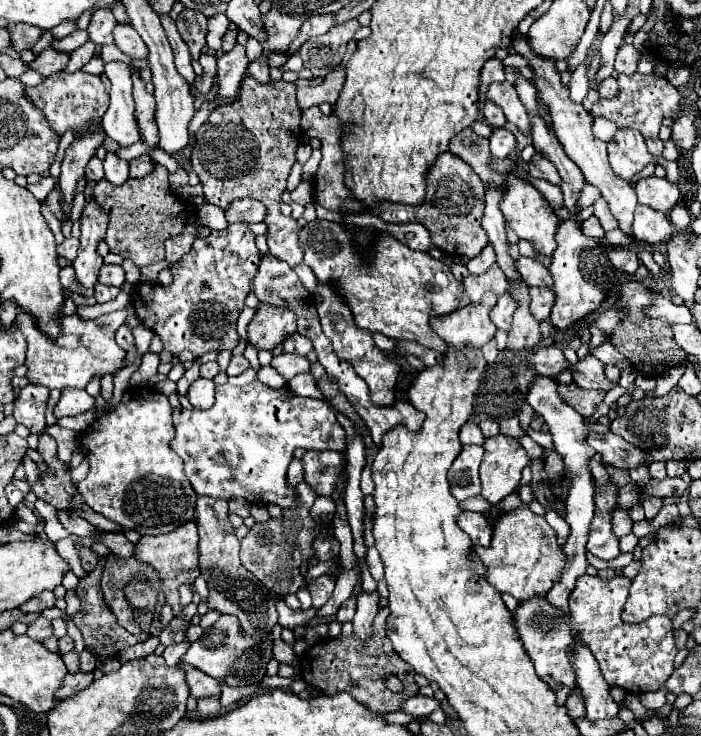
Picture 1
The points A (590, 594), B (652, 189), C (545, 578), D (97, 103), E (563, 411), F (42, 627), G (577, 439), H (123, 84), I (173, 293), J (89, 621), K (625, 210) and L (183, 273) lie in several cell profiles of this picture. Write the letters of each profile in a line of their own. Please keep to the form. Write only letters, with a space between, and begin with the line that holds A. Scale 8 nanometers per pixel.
A
B
C
D
E G
F
H
I L
J
K

